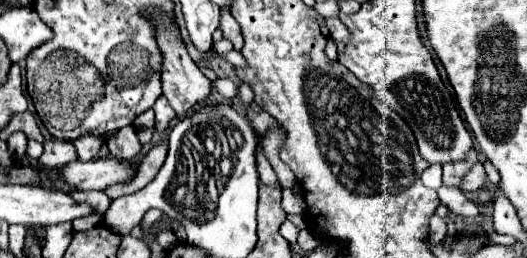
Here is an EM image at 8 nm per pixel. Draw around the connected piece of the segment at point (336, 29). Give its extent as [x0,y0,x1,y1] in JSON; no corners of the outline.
[327,18,351,44]

